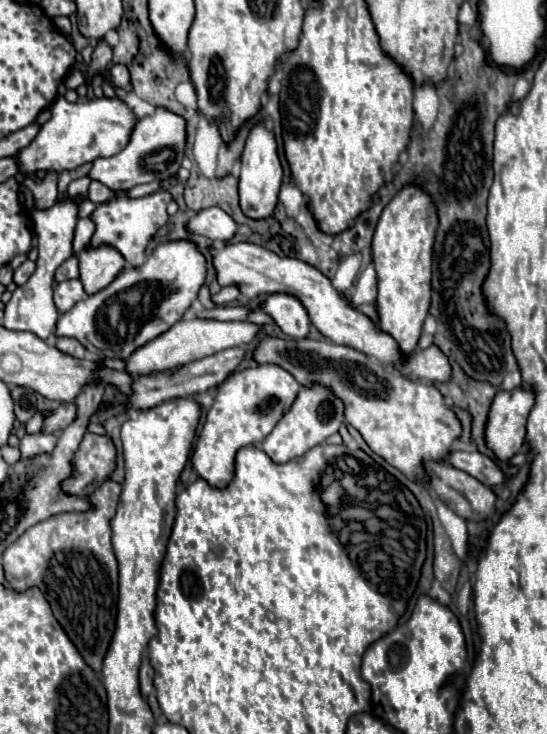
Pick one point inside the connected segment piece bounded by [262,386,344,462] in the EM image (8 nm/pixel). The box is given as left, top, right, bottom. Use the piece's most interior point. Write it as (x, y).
(316, 414)

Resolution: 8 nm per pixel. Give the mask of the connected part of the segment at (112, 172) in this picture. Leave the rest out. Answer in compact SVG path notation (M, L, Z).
M158 108L154 116L146 116L136 122L130 142L122 152L110 158L98 158L92 162L88 172L90 180L98 180L110 190L130 190L138 184L166 180L178 172L178 162L184 158L186 144L186 122L182 116L176 116L164 108Z

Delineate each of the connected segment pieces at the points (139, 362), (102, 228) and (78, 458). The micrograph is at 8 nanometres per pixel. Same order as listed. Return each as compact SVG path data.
M180 320L176 326L154 338L152 342L144 344L138 348L130 358L126 370L132 376L142 376L150 372L160 372L160 370L172 370L178 366L184 366L188 362L194 362L196 358L204 358L208 354L216 354L220 350L228 350L232 346L242 346L254 340L256 332L260 326L248 324L248 322L216 322L216 320Z
M158 190L154 194L148 194L144 198L136 198L136 200L128 200L124 192L116 192L116 198L118 200L114 200L114 202L98 204L96 210L92 212L90 218L96 224L96 230L92 234L88 248L116 246L116 250L120 250L120 254L124 256L124 260L130 266L140 266L140 262L144 262L144 258L146 258L148 240L158 232L160 226L164 226L168 222L166 206L172 200L172 196L166 190Z
M88 432L74 456L76 474L62 484L64 492L86 496L100 486L116 466L116 450L110 438Z

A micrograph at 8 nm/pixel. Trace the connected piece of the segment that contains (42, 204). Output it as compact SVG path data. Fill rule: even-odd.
M48 172L42 182L36 180L36 178L32 178L32 176L28 176L24 180L24 184L34 194L34 208L48 210L48 206L56 204L56 180L58 180L58 176L54 172Z

